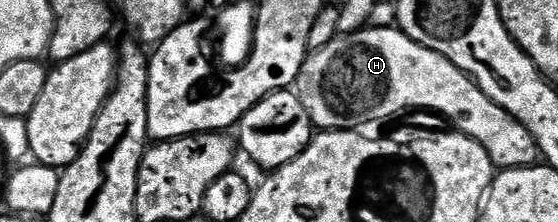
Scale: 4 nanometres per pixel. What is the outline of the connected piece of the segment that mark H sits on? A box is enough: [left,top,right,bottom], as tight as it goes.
[293,27,541,170]

